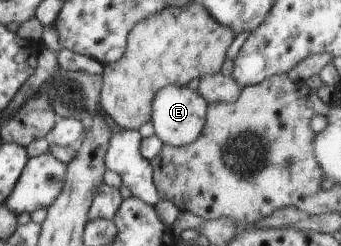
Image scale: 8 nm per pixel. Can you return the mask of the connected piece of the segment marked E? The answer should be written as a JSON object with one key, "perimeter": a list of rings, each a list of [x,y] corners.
{"perimeter":[[[179,84],[166,85],[155,94],[152,101],[154,134],[164,144],[175,147],[193,143],[205,127],[207,108],[208,101],[197,90]]]}

